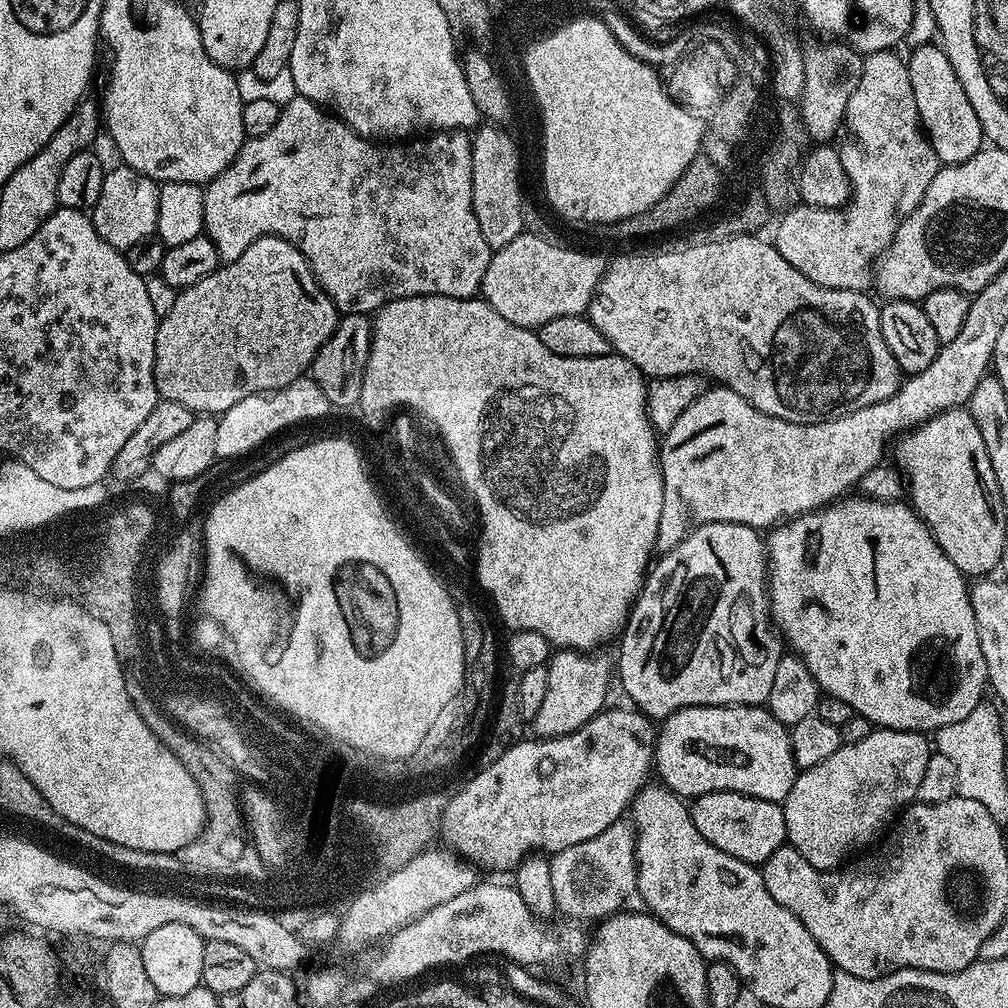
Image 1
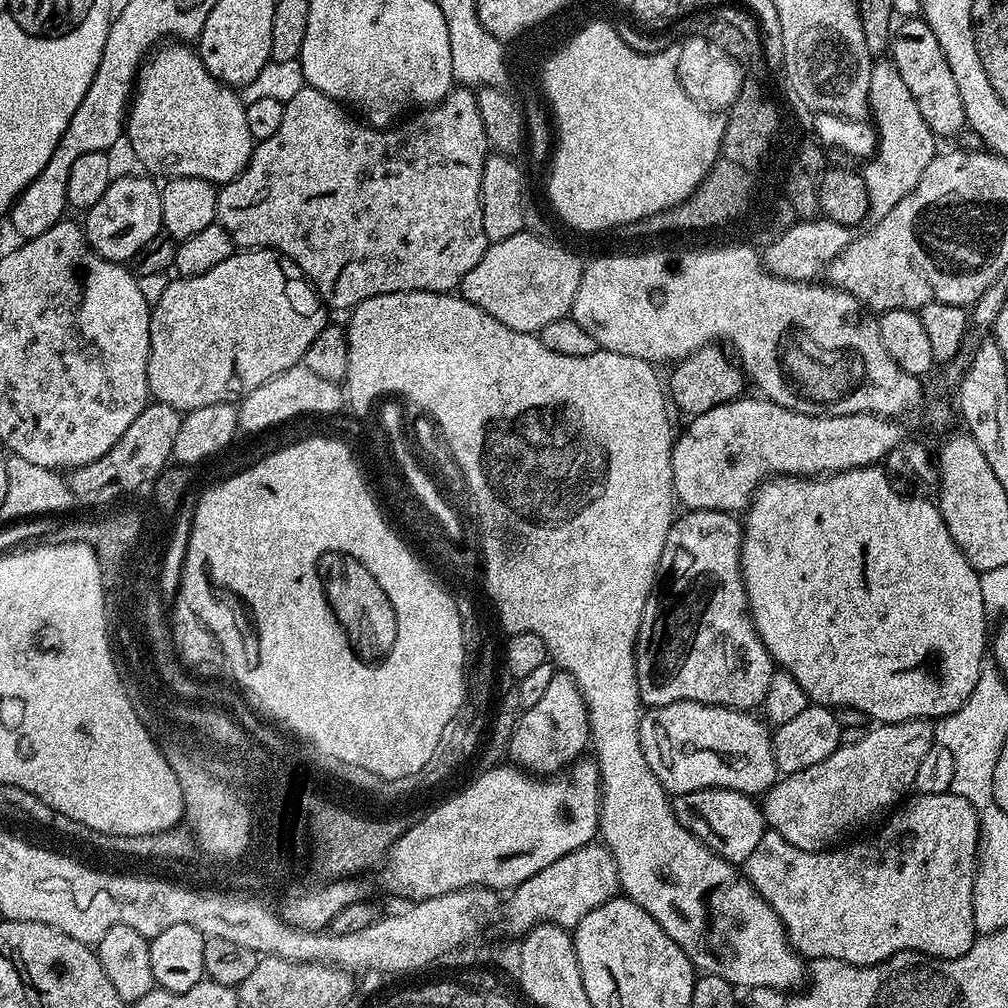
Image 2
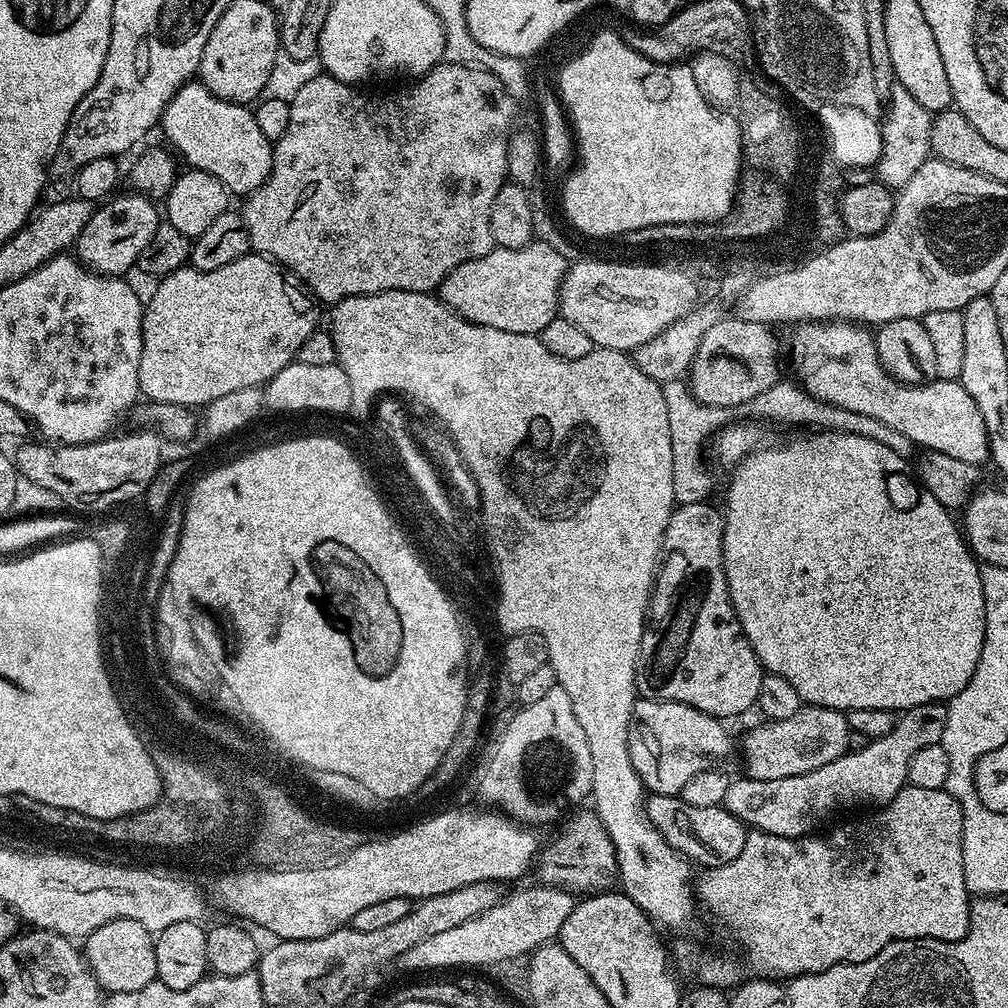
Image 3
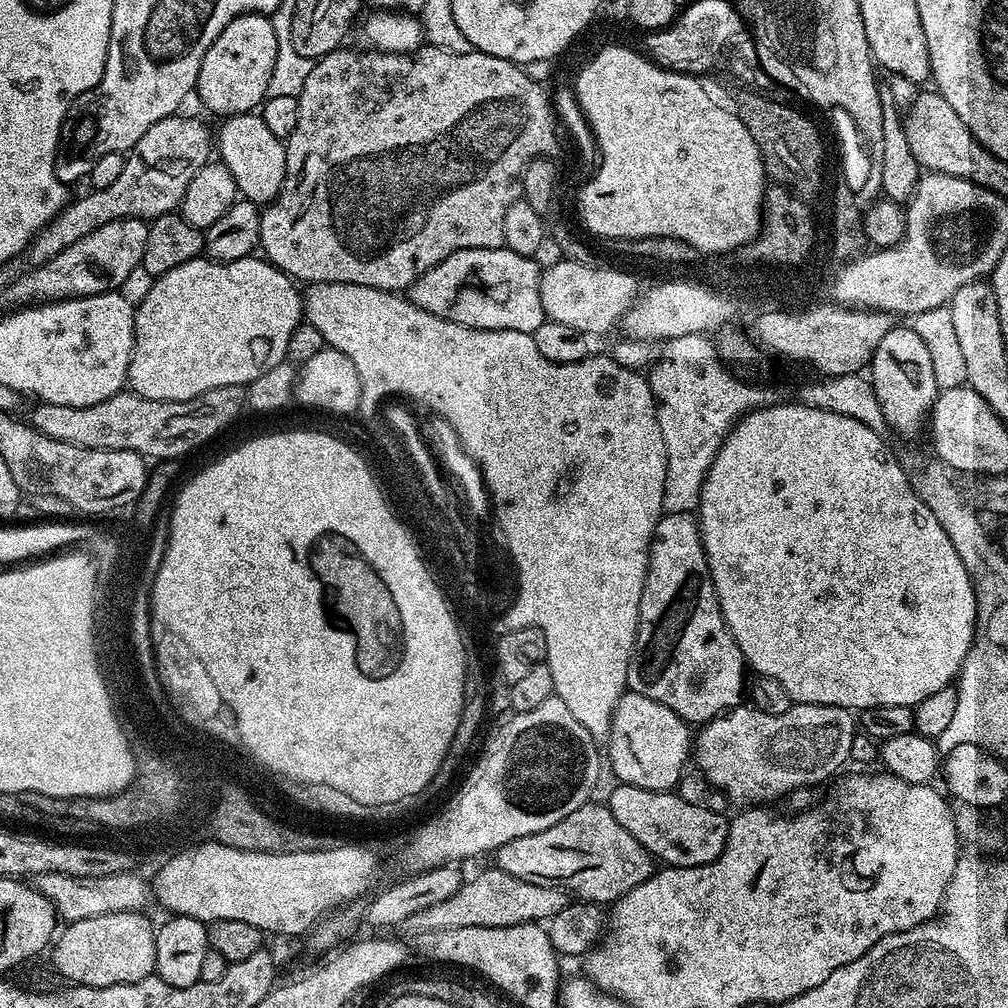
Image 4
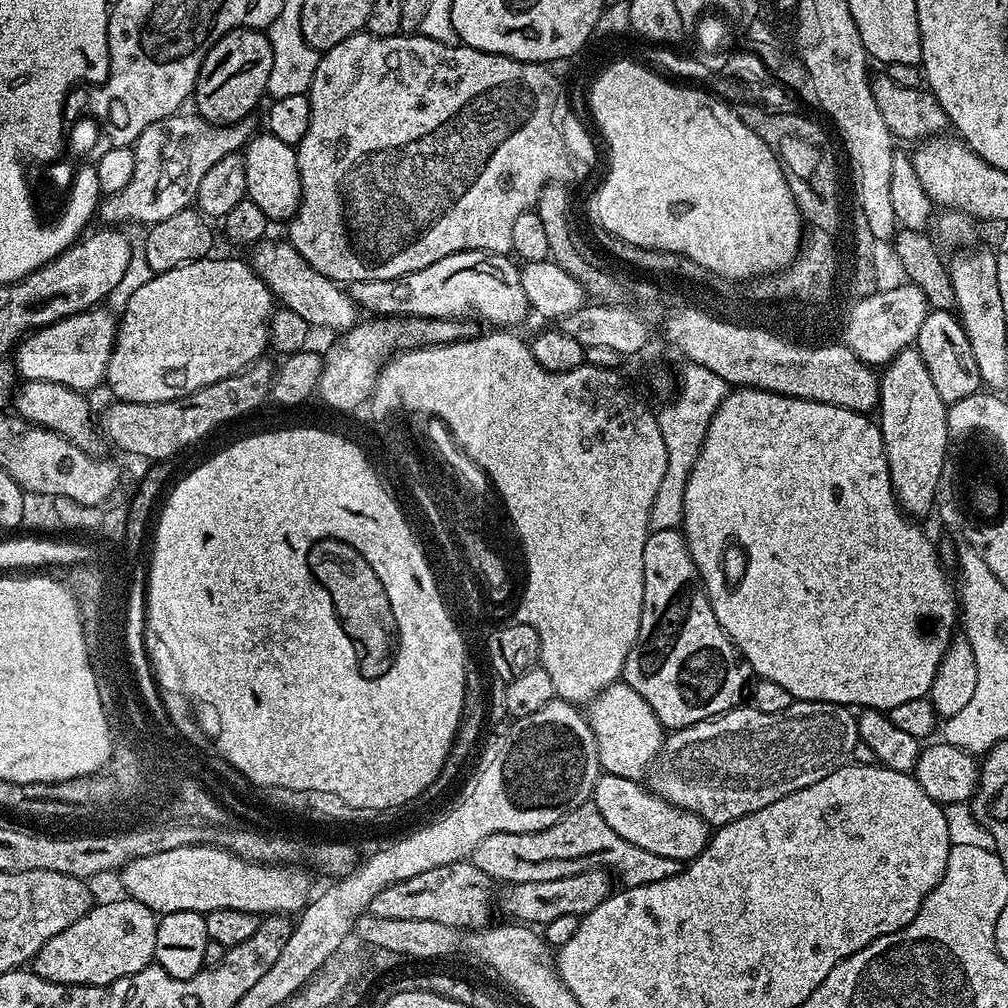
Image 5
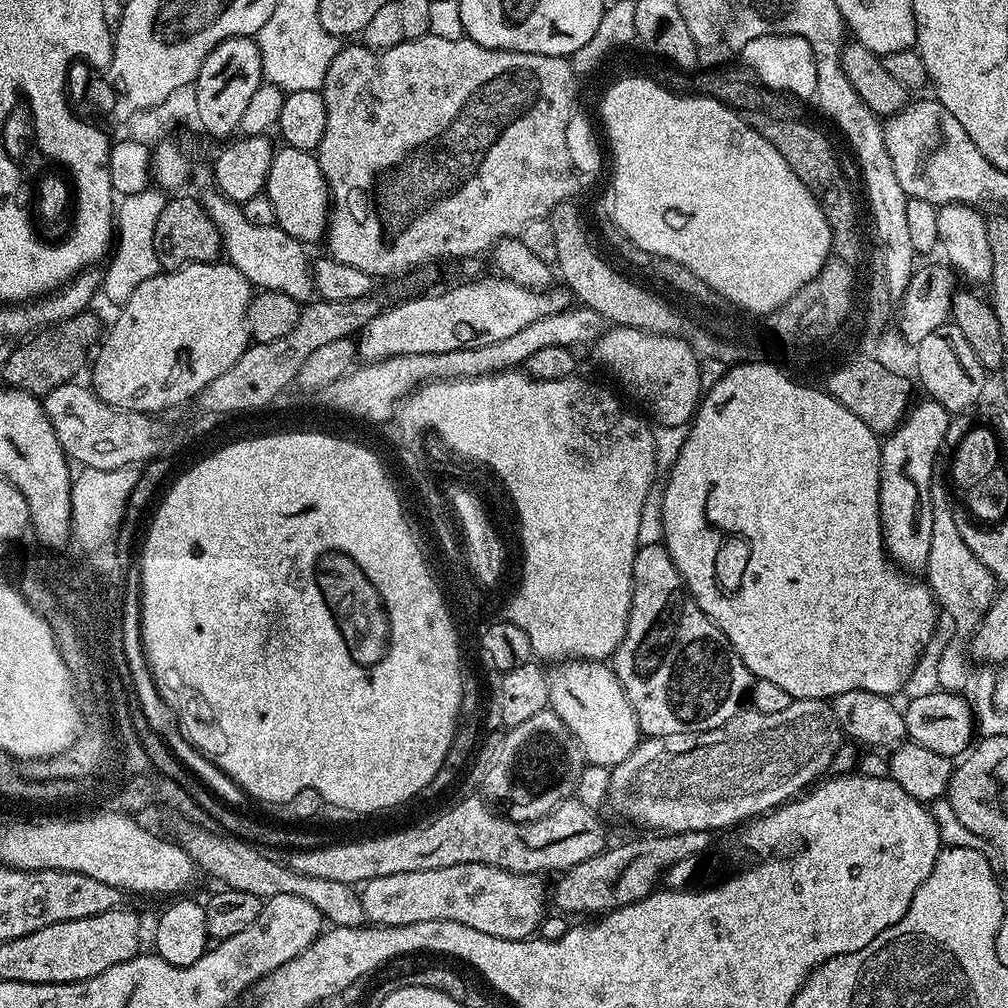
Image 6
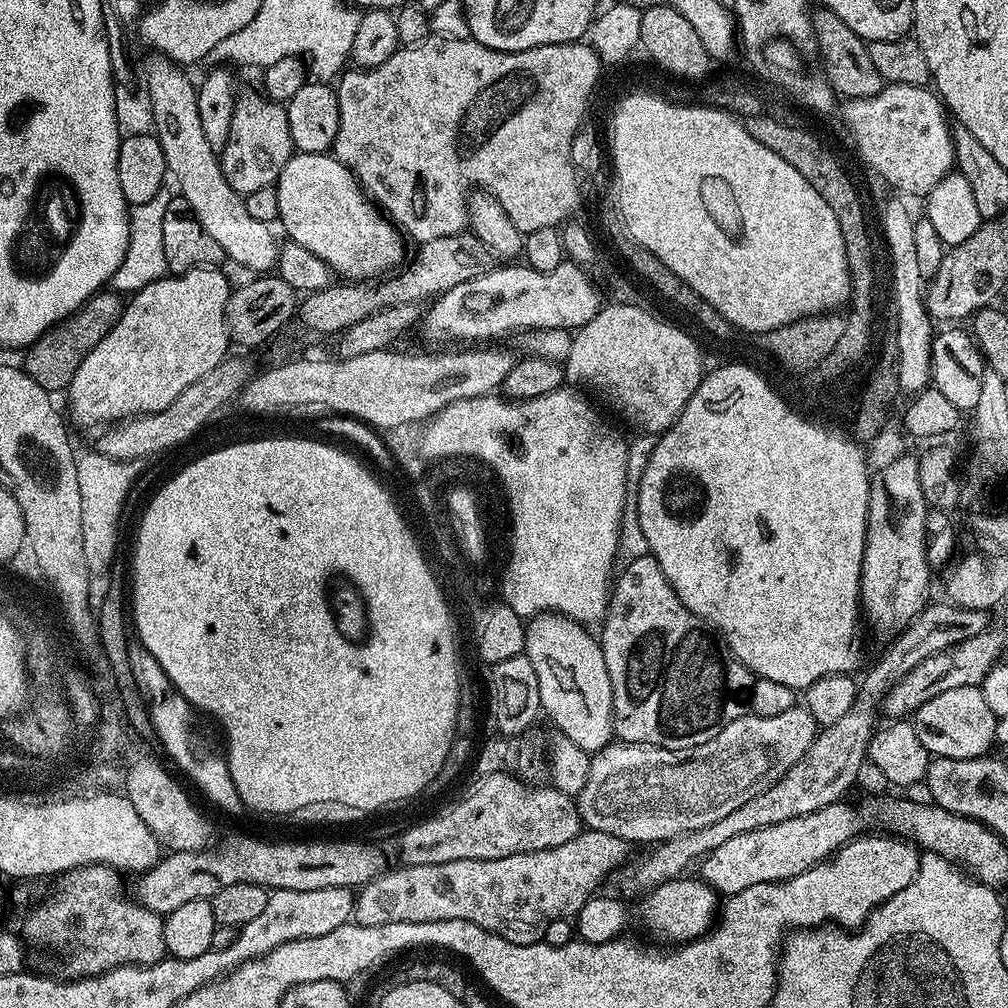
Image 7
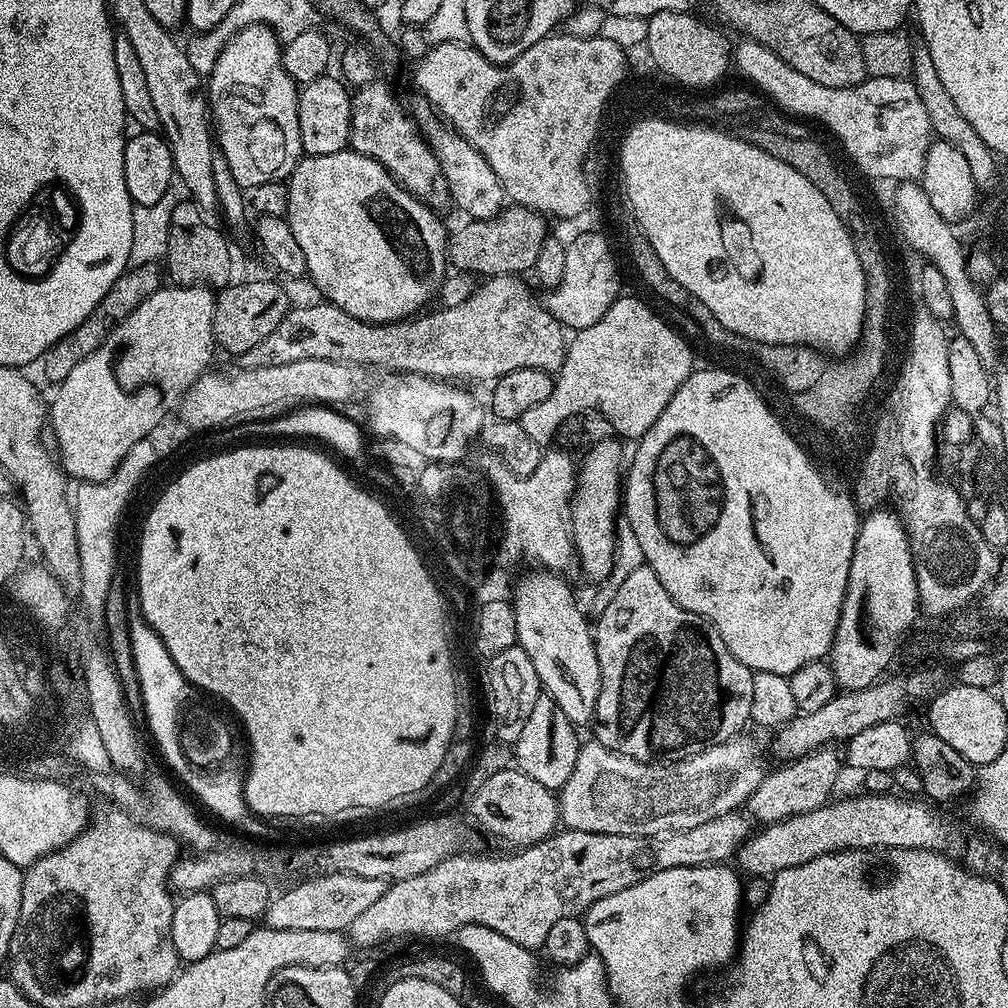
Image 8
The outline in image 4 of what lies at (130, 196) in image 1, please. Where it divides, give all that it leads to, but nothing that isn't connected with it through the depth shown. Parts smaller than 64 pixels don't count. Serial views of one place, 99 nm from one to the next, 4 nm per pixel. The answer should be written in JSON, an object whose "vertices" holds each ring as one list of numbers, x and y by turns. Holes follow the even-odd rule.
{"vertices":[[131,216,121,220,111,220,98,230,78,238,74,246,66,246,62,254,54,254,50,262,29,267,13,279,9,288,3,289,2,296,12,306,27,306,50,300,68,300,72,296,93,296,103,292,115,292,126,282,130,270,141,267,140,259,146,250,148,224]]}

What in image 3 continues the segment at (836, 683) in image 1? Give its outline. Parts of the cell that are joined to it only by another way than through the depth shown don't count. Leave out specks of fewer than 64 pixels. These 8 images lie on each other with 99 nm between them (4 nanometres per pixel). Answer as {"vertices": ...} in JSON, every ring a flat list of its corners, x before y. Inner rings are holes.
{"vertices":[[820,430,815,434,808,435,812,436,798,441,796,448,764,448,765,446,760,446,757,447,756,451,749,452,739,464,731,469,732,481,728,484,728,501,722,504,722,515,724,518,722,550,724,551,724,573,728,583,728,593,732,599,732,605,736,611,738,622,742,626,742,630,754,650,754,654,760,660,761,668,764,669,765,673,773,672,782,678,786,678,786,682,790,682,790,686,794,686,794,690,798,690,800,699,805,705,818,708,835,708,837,710,847,710,850,708,866,710,869,708,870,710,886,710,887,712,899,714,906,708,951,700,953,696,958,695,970,682,974,670,978,666,978,658,982,654,984,635,986,634,986,598,984,597,982,578,980,577,981,565,976,557,973,556,972,549,969,548,967,539,962,535,957,521,956,524,952,521,953,513,949,509,944,508,942,502,938,502,938,498,934,498,934,494,926,491,921,491,919,493,920,497,909,508,899,508,892,501,891,494,888,493,888,475,891,472,902,471,906,460,905,457,899,456,894,450,890,450,890,446,882,446,882,442,878,442,875,436,863,436,862,434,852,434,850,432,833,432,831,430]]}

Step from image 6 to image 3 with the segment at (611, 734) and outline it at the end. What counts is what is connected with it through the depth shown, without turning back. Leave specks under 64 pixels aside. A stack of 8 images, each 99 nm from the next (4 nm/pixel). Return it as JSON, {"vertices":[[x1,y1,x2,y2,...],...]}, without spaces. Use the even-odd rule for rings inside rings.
{"vertices":[[640,698,634,716,656,739,656,744,629,743,630,762,634,762,634,770,638,770,645,789,657,796,680,796,695,776,710,771,732,752,732,736,720,725,723,723,702,710,694,710,694,706]]}

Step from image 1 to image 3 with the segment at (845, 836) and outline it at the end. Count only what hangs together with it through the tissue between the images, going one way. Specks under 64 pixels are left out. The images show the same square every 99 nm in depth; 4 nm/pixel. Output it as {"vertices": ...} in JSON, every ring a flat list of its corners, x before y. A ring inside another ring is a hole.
{"vertices":[[937,702,935,704,923,704,922,706,914,706,906,708,899,713,896,718,894,730,890,730,890,734,886,734,877,740,869,740,868,744,862,750,849,750,843,756,834,758,834,762,826,762,826,766,818,766,818,770,810,770,806,774,794,774,794,778,778,778,777,780,753,780,751,778,743,778,744,780,732,780,724,788,724,800,722,799,722,807,730,814,734,814,734,818,744,821,749,829,758,832,769,832,770,834,778,834,785,836,791,840,803,838,809,834,815,833,816,828,831,812,836,812,839,808,852,808,855,804,876,804,872,806,883,806,889,804,891,800,898,795,901,790,908,784,908,767,910,766,910,758,914,758,914,754,918,754,918,750,922,750,926,746,934,746,941,743,944,739,944,731,946,730,946,718,948,717,947,703]]}

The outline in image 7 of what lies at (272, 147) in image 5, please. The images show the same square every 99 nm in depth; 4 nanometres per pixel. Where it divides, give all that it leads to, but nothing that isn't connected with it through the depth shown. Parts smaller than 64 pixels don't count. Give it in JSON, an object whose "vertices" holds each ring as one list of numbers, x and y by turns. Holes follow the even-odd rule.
{"vertices":[[296,152,288,159,286,166,282,166,282,174,274,187,278,194,279,223,284,224,288,231,287,239,298,242,298,246,306,246,310,254,318,254,318,258,322,258,322,262,333,268,339,277,352,282,372,282,405,263,406,240,400,229,382,215,381,209,361,188,356,175,338,162,335,156,323,152]]}

